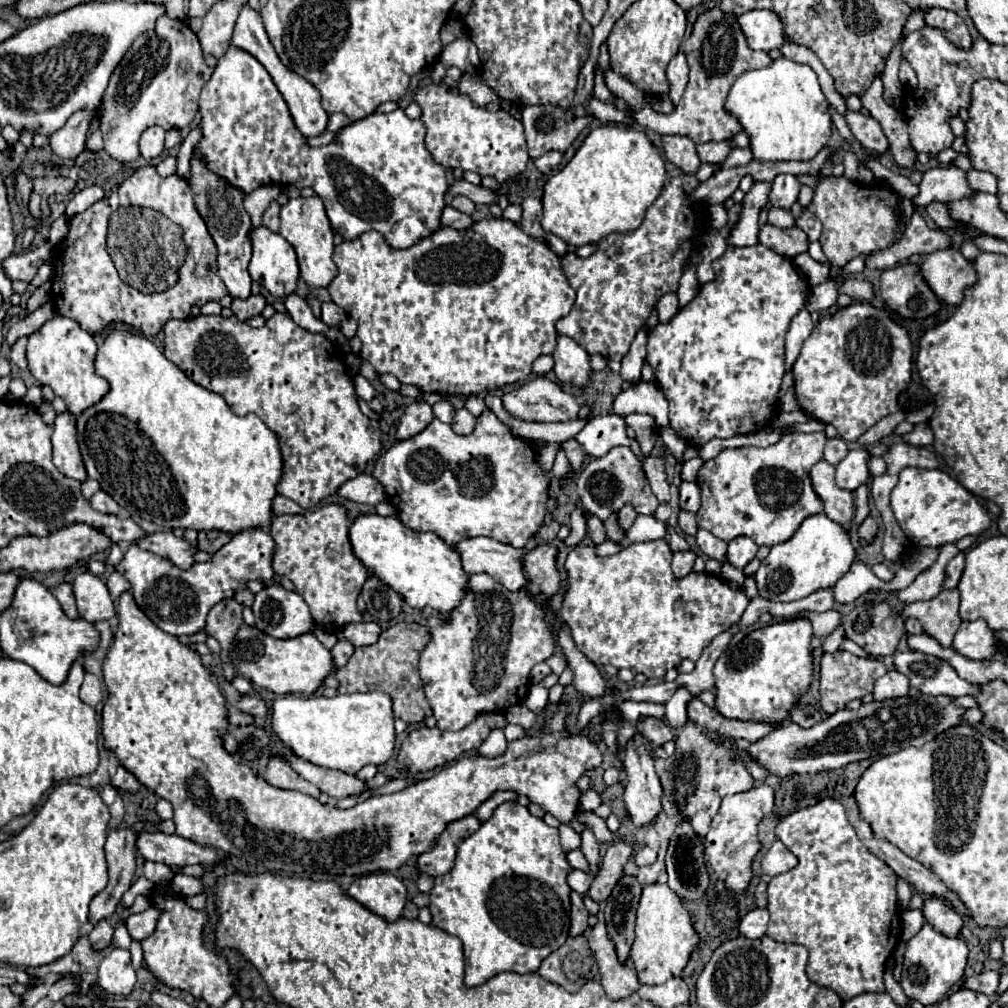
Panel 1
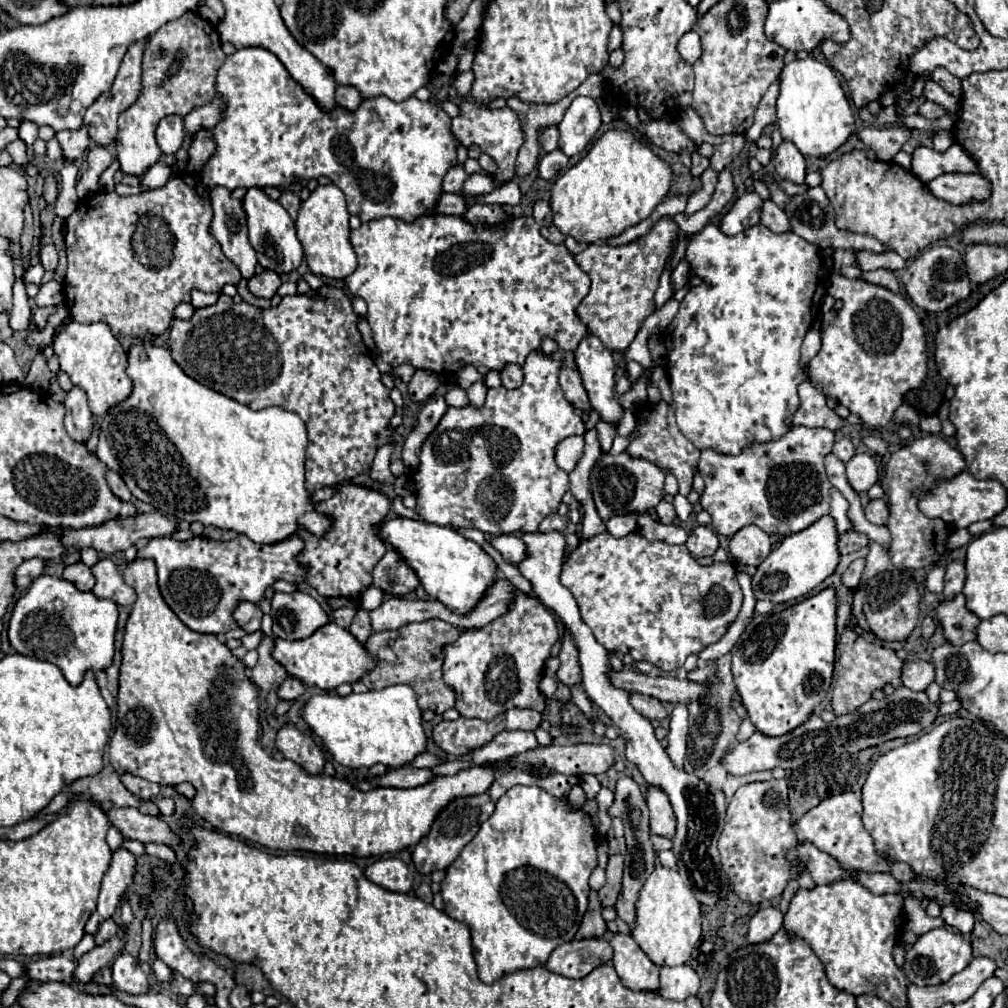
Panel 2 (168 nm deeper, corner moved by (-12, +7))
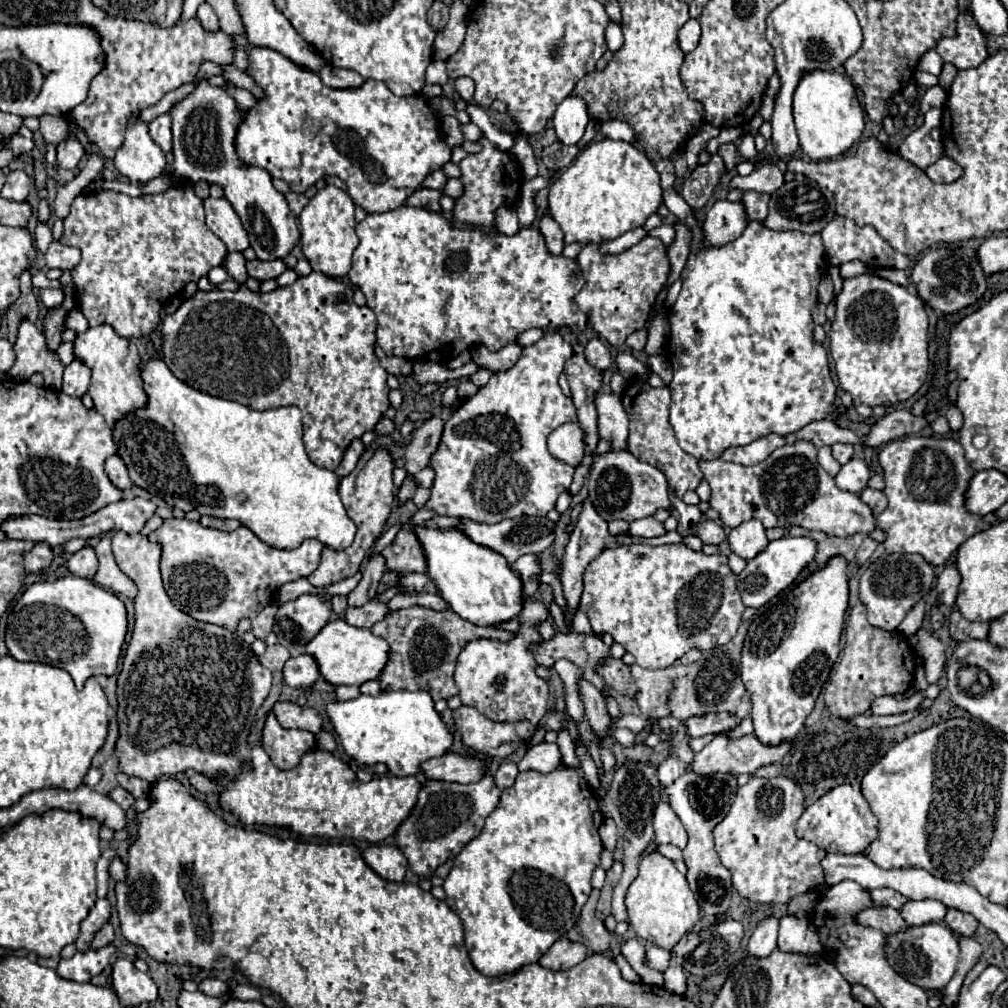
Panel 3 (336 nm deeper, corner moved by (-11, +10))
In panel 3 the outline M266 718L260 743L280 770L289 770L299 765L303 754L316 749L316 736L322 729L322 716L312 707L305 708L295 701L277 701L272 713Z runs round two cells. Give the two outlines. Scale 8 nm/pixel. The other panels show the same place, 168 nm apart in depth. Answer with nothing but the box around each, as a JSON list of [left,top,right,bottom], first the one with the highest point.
[[272,701,322,737],[260,713,316,770]]

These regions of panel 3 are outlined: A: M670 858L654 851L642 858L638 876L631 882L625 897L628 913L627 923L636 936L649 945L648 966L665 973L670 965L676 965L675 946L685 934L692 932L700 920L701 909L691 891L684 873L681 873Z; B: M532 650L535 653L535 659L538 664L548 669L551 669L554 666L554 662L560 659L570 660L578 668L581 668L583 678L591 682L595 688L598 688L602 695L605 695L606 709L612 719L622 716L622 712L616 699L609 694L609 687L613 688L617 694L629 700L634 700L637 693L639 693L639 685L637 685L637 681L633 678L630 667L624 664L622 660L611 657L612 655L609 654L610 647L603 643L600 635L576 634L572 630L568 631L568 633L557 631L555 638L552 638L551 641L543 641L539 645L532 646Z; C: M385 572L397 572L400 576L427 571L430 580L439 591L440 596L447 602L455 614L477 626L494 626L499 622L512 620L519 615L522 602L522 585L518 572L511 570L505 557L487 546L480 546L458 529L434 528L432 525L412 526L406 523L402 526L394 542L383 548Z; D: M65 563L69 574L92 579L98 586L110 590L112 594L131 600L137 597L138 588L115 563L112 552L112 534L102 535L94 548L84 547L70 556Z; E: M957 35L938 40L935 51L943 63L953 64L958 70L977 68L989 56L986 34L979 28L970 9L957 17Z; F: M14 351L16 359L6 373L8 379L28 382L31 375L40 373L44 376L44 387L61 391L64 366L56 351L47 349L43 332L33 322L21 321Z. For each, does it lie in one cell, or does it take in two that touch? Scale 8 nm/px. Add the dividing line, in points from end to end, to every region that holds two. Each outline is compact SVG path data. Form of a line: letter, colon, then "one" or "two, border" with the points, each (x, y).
A: two, border (649, 946), (656, 945), (666, 949), (669, 952), (670, 964)
B: two, border (610, 657), (607, 657), (596, 668), (598, 674), (610, 686)
C: two, border (413, 527), (412, 530), (422, 549), (427, 570)
D: two, border (94, 549), (97, 569), (93, 578)
E: one
F: one

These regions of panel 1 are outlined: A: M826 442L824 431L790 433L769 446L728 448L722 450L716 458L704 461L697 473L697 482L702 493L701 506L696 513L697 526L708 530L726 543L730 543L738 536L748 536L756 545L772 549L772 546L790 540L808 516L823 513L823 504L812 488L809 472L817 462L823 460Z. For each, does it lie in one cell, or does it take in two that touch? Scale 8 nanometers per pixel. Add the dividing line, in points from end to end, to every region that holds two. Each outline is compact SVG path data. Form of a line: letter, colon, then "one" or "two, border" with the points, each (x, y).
A: one

